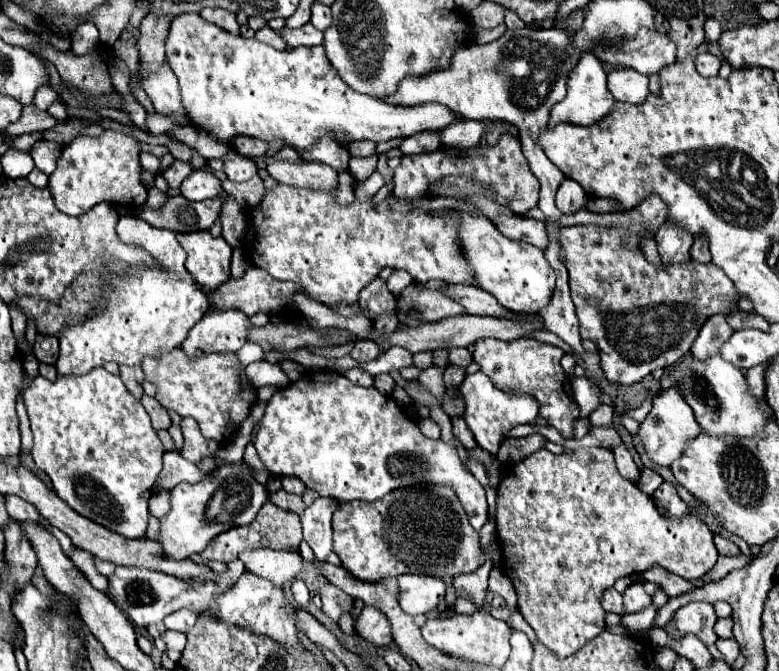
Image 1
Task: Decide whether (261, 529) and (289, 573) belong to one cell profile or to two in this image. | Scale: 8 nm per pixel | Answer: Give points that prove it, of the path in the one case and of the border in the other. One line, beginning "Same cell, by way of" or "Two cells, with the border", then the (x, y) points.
Two cells, with the border (238, 558), (238, 556), (243, 551), (260, 548), (298, 551)

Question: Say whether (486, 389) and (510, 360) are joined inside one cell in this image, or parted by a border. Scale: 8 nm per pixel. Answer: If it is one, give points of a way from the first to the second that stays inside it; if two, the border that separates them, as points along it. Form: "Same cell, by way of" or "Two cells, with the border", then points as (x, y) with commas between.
Two cells, with the border (480, 371), (486, 373), (495, 382), (497, 387), (509, 393), (528, 393), (532, 395), (539, 402), (539, 419)

